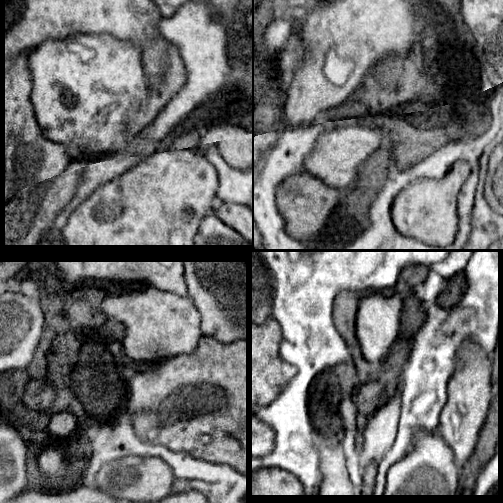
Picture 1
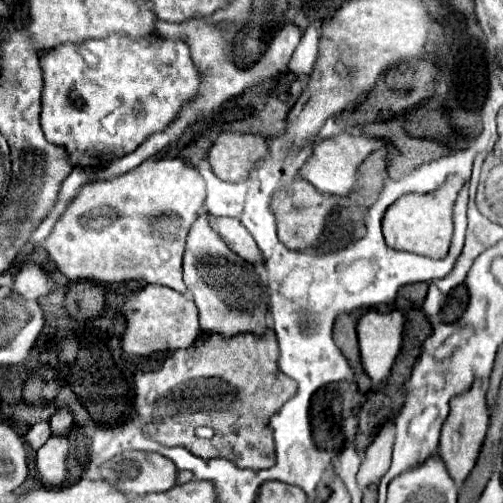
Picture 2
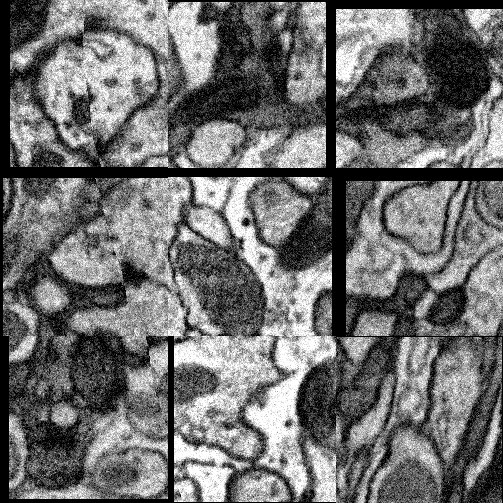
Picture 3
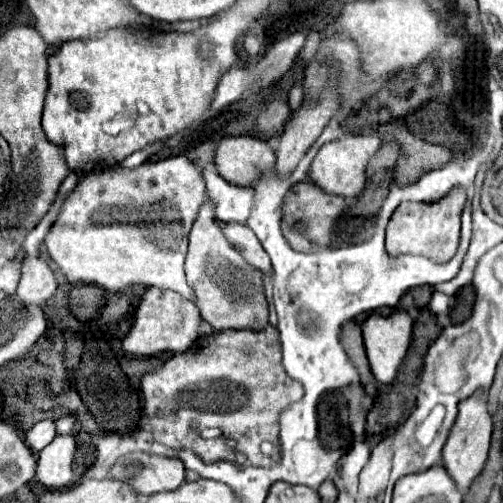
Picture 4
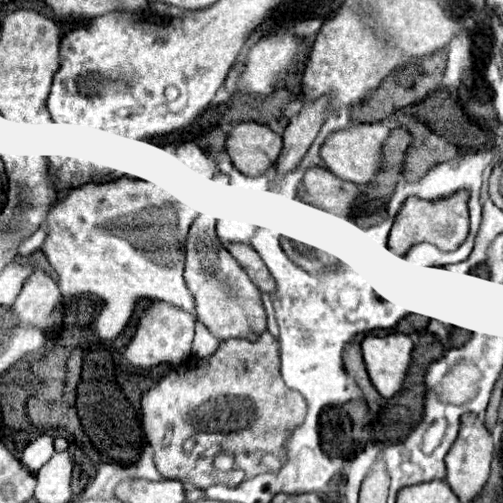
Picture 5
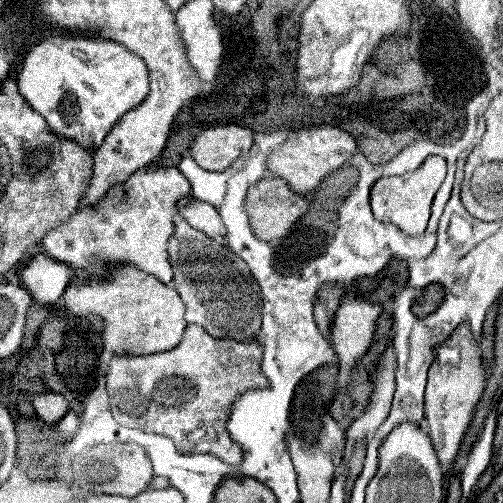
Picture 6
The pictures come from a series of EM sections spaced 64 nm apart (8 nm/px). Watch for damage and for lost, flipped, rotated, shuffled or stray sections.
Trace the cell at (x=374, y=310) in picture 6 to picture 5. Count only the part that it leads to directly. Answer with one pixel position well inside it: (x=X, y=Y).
(x=386, y=358)

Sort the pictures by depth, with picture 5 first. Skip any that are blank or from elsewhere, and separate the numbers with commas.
5, 4, 2, 1, 3, 6

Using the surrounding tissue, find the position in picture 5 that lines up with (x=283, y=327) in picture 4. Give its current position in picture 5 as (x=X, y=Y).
(x=279, y=338)

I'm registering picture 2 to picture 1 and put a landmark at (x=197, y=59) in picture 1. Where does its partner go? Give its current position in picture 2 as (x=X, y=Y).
(x=203, y=62)

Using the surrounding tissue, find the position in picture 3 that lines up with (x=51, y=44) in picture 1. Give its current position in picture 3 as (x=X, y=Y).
(x=68, y=54)

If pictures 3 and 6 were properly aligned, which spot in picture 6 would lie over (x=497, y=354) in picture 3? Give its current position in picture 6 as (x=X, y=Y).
(x=500, y=360)

